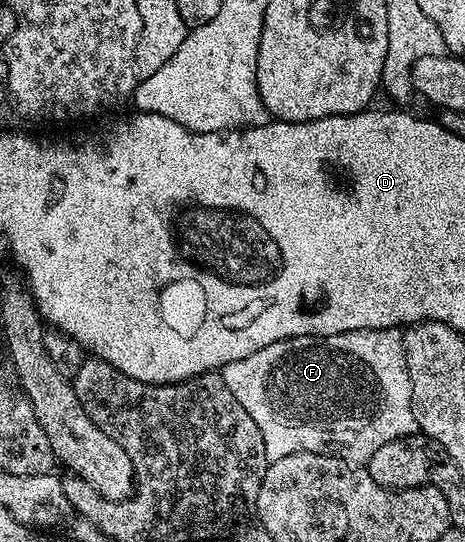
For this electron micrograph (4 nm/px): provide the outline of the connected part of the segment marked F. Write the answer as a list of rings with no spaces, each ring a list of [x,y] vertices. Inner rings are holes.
[[[400,328],[350,330],[333,336],[295,336],[274,342],[250,354],[250,358],[230,362],[222,369],[222,375],[226,386],[230,386],[230,394],[242,402],[246,414],[250,414],[258,430],[262,430],[266,458],[270,462],[286,458],[286,454],[313,452],[364,466],[378,446],[386,446],[386,442],[394,442],[394,438],[417,435],[412,383],[405,362]]]

